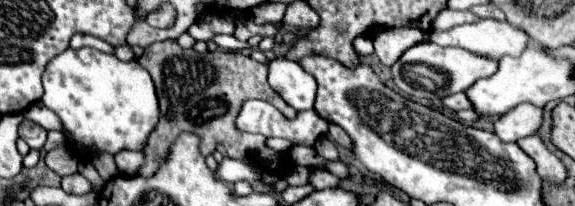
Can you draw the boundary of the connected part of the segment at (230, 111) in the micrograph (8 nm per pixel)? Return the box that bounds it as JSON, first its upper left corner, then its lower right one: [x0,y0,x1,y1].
[137,40,297,176]

